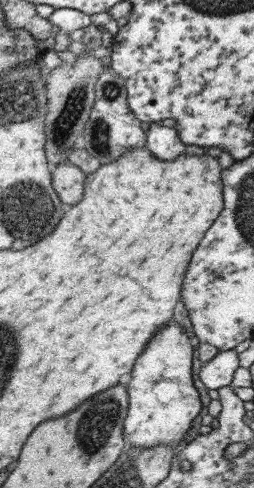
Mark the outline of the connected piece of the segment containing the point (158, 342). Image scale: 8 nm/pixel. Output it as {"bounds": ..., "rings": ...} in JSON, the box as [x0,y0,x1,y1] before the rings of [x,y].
{"bounds":[123,320,203,447],"rings":[[[174,320],[167,322],[146,345],[135,360],[126,379],[129,397],[128,412],[123,426],[126,447],[156,447],[177,445],[191,429],[193,419],[203,405],[191,377],[193,345],[187,331]]]}

